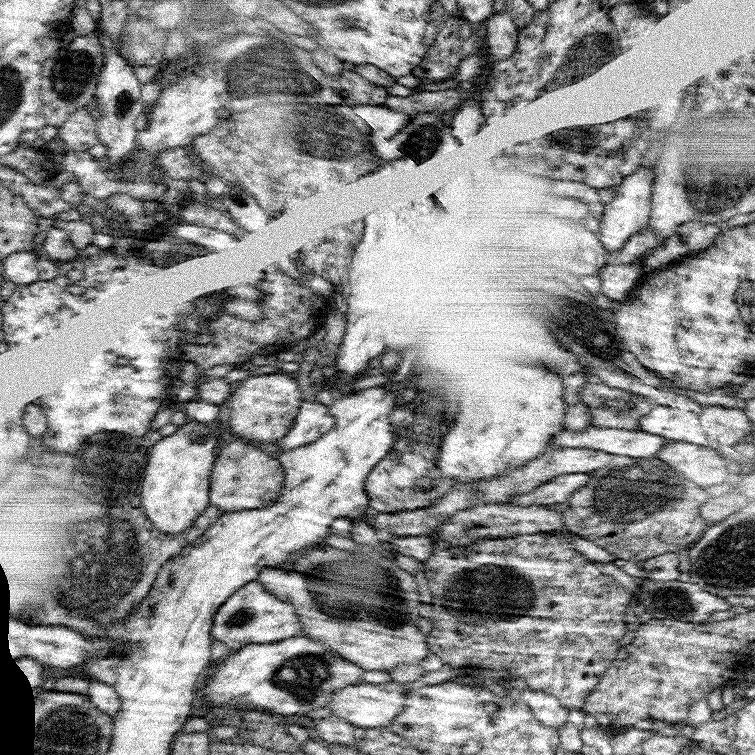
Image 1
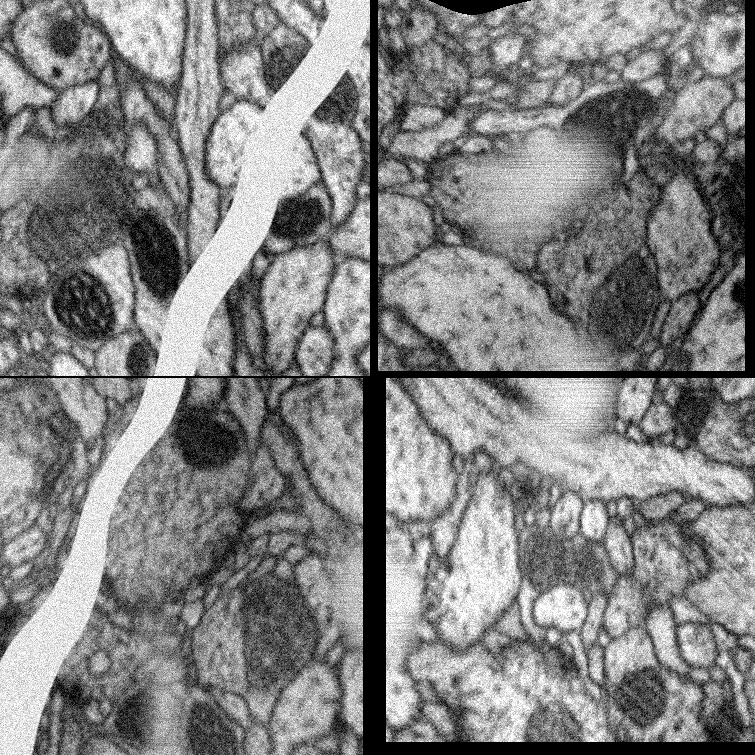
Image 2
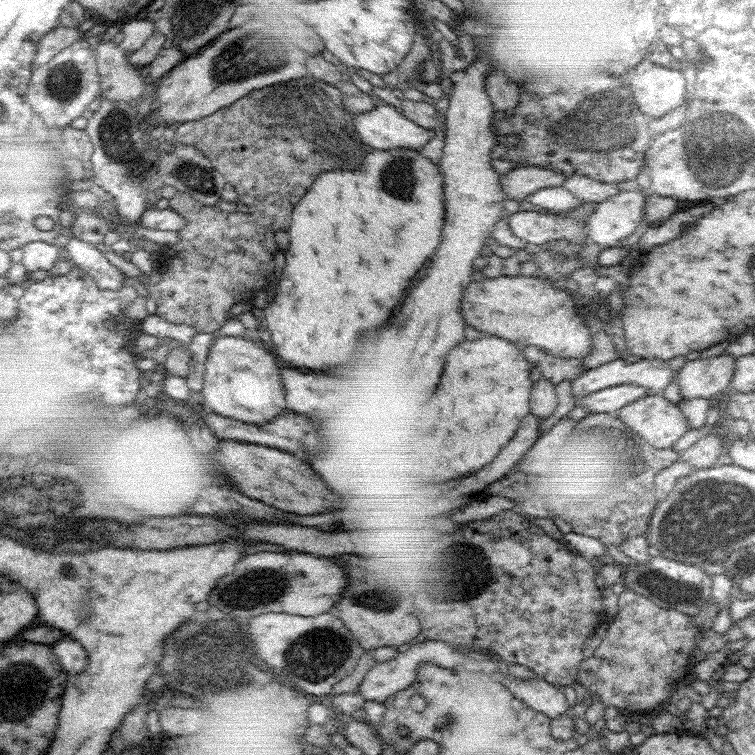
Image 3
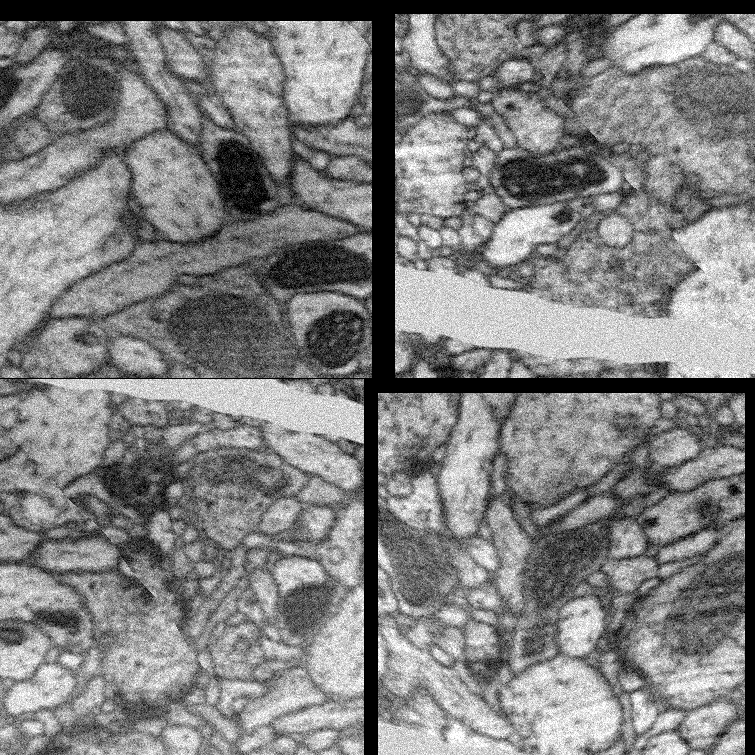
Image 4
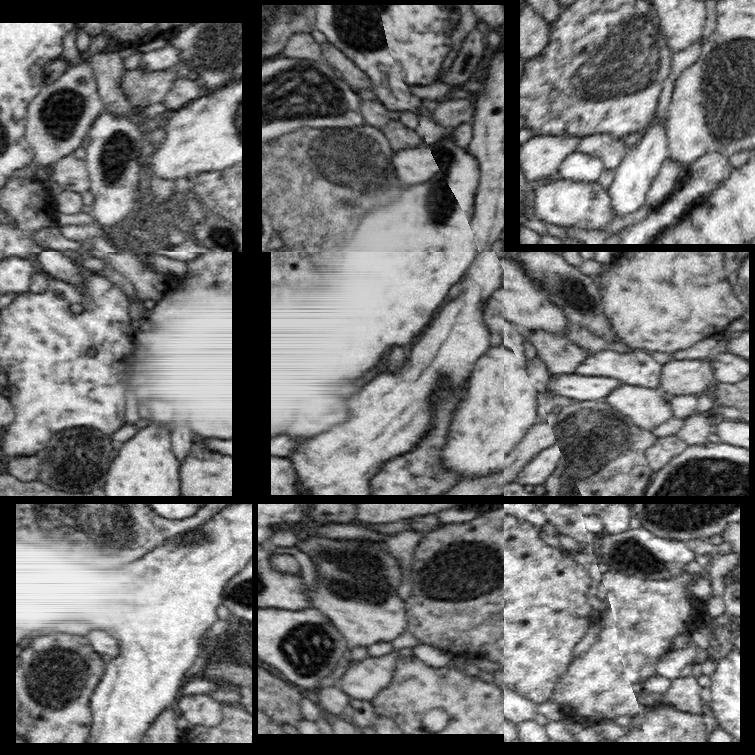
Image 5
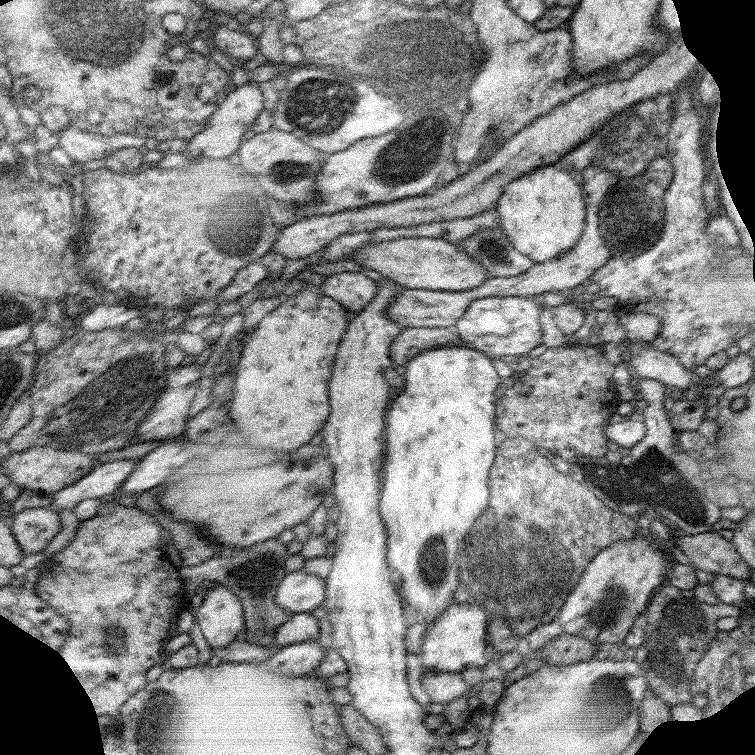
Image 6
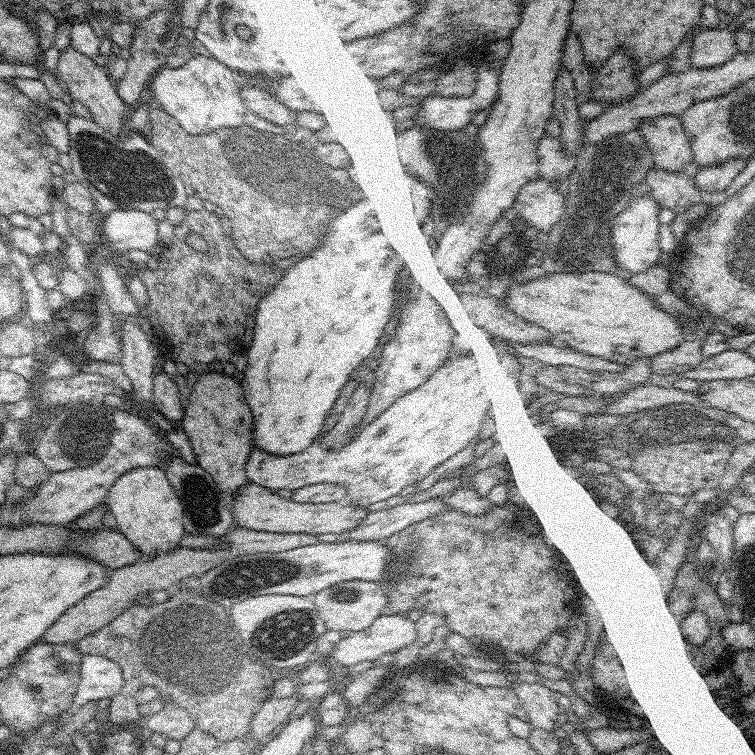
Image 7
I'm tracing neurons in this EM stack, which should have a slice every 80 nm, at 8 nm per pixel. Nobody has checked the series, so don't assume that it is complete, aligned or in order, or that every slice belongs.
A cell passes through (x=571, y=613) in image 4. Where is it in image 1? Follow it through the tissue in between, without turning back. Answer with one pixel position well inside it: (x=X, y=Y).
(x=632, y=208)

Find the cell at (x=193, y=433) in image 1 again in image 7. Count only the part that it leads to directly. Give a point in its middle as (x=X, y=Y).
(x=149, y=514)

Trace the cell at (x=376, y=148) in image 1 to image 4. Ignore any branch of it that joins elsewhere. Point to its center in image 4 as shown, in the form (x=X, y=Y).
(x=423, y=510)

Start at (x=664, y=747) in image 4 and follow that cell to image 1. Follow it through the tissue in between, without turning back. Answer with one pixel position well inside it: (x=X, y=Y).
(x=631, y=443)

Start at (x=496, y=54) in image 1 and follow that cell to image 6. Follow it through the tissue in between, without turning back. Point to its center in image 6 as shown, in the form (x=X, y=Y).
(x=362, y=735)

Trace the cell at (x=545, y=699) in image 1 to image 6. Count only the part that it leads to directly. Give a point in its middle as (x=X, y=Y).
(x=79, y=147)

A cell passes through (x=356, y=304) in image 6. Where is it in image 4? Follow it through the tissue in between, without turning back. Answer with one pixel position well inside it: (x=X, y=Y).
(x=347, y=168)

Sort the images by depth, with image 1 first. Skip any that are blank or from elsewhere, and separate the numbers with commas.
1, 5, 3, 6, 2, 7, 4

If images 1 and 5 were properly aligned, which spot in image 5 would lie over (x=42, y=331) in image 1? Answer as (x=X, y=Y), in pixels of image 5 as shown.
(x=42, y=360)

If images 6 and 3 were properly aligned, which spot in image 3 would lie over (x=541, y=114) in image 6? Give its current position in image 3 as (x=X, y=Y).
(x=110, y=554)

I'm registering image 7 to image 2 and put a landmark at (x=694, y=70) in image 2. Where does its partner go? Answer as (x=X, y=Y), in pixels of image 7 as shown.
(x=51, y=81)

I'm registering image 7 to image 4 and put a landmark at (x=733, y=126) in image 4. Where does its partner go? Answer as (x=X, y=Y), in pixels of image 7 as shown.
(x=298, y=190)

